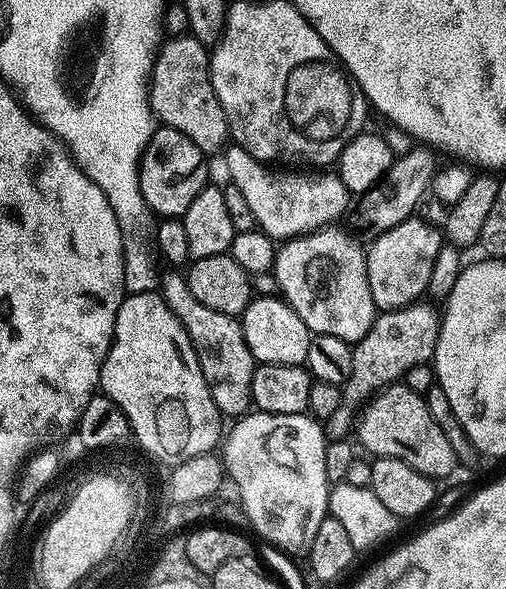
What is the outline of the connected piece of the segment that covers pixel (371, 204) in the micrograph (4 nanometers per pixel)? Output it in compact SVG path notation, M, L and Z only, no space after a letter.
M418 146L414 151L397 157L392 167L383 174L382 180L357 197L358 205L356 200L354 213L353 208L349 213L351 222L358 228L374 228L373 235L379 236L392 230L392 226L400 226L400 222L411 219L417 213L414 211L417 210L422 195L427 195L430 178L436 171L433 155L435 153L429 147Z

